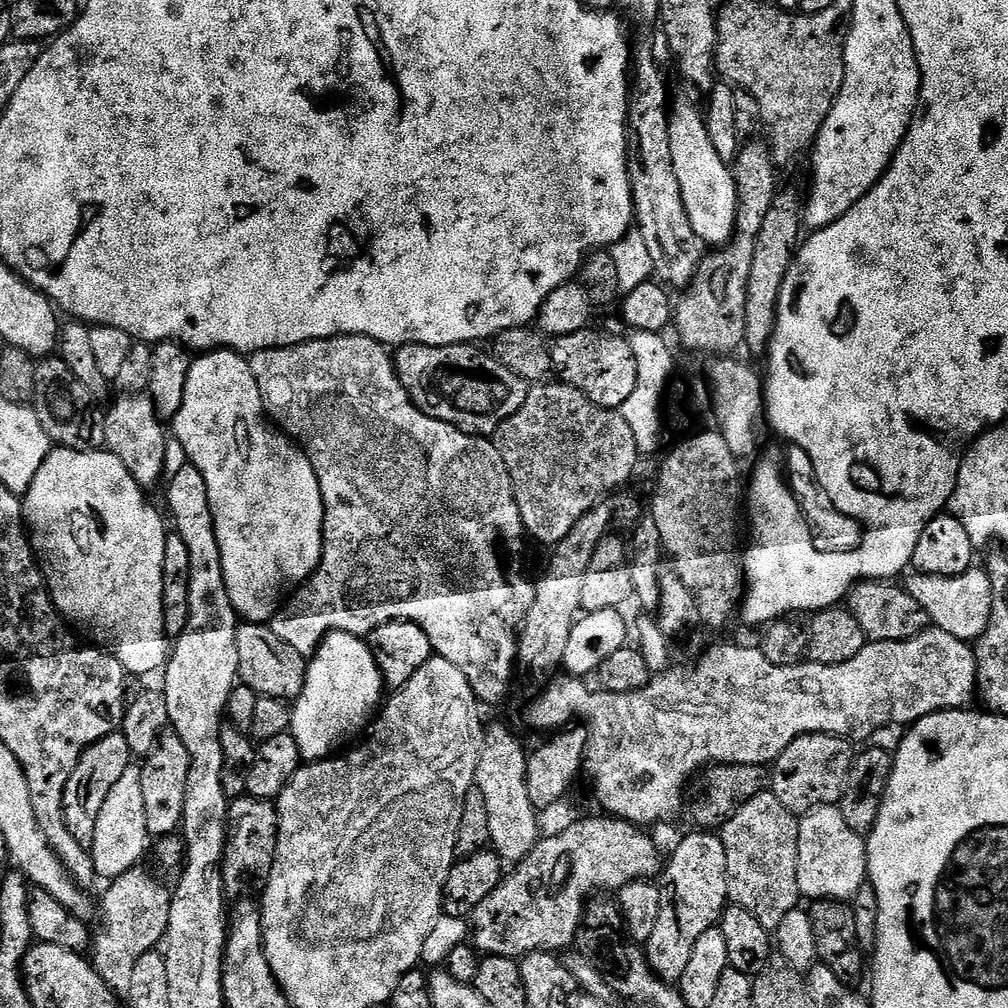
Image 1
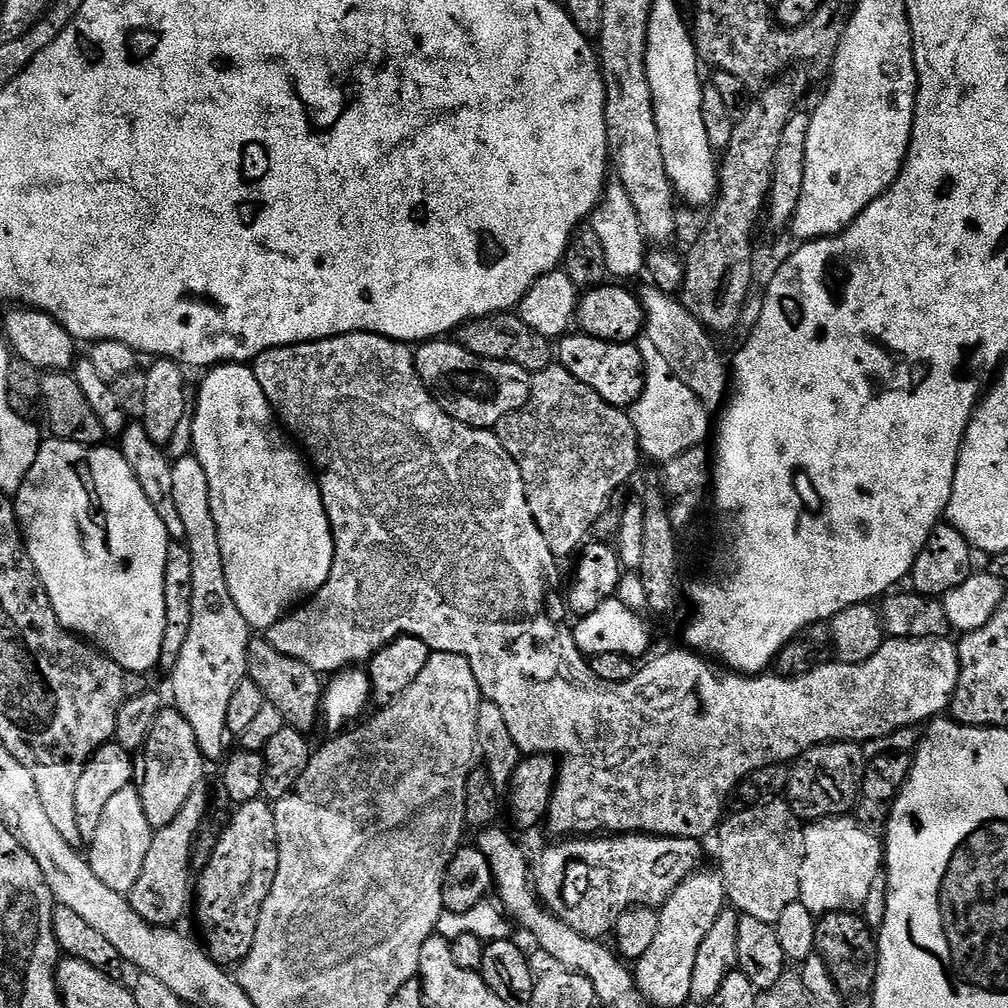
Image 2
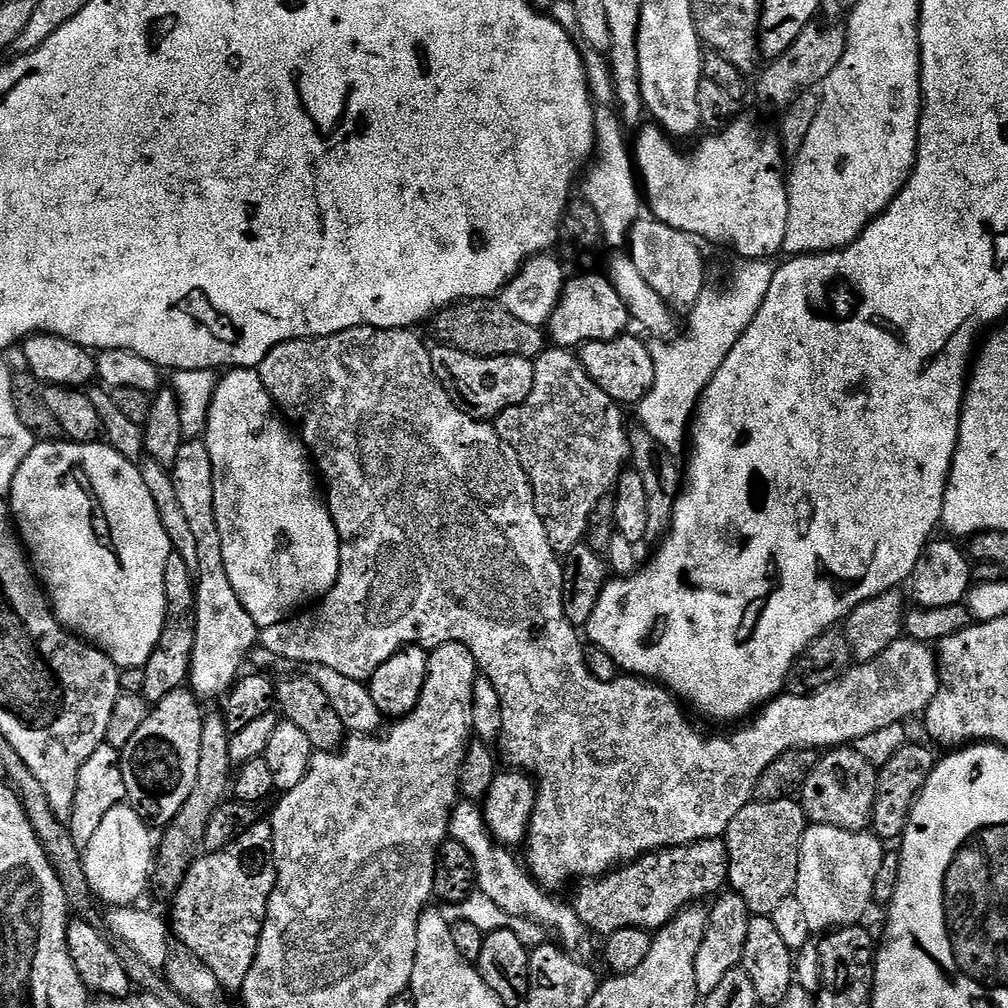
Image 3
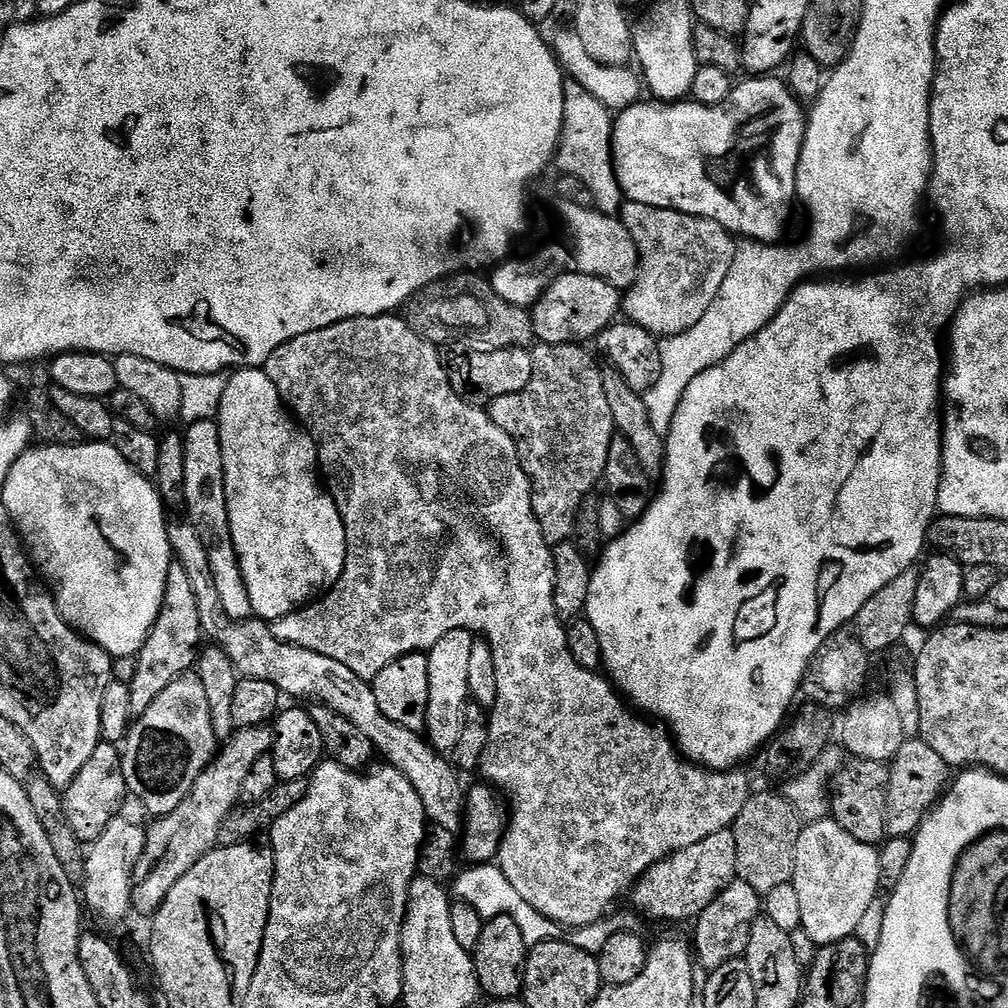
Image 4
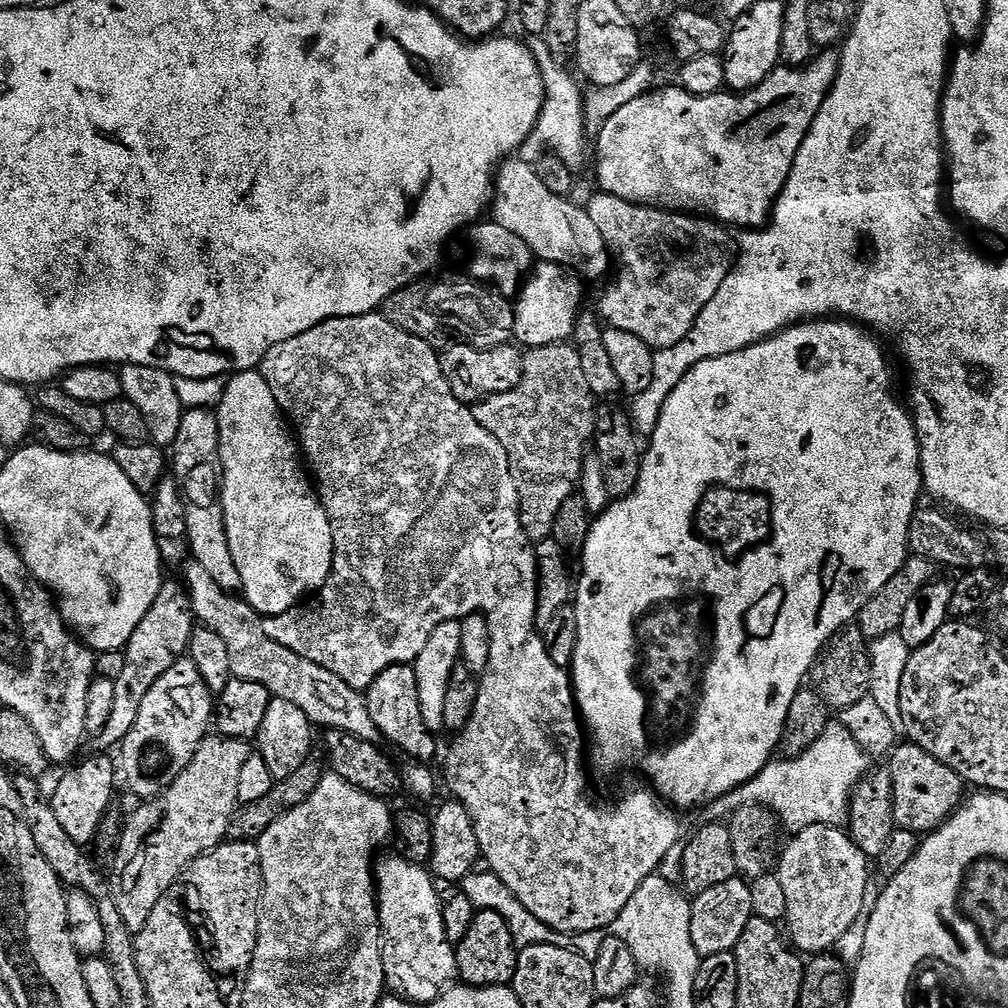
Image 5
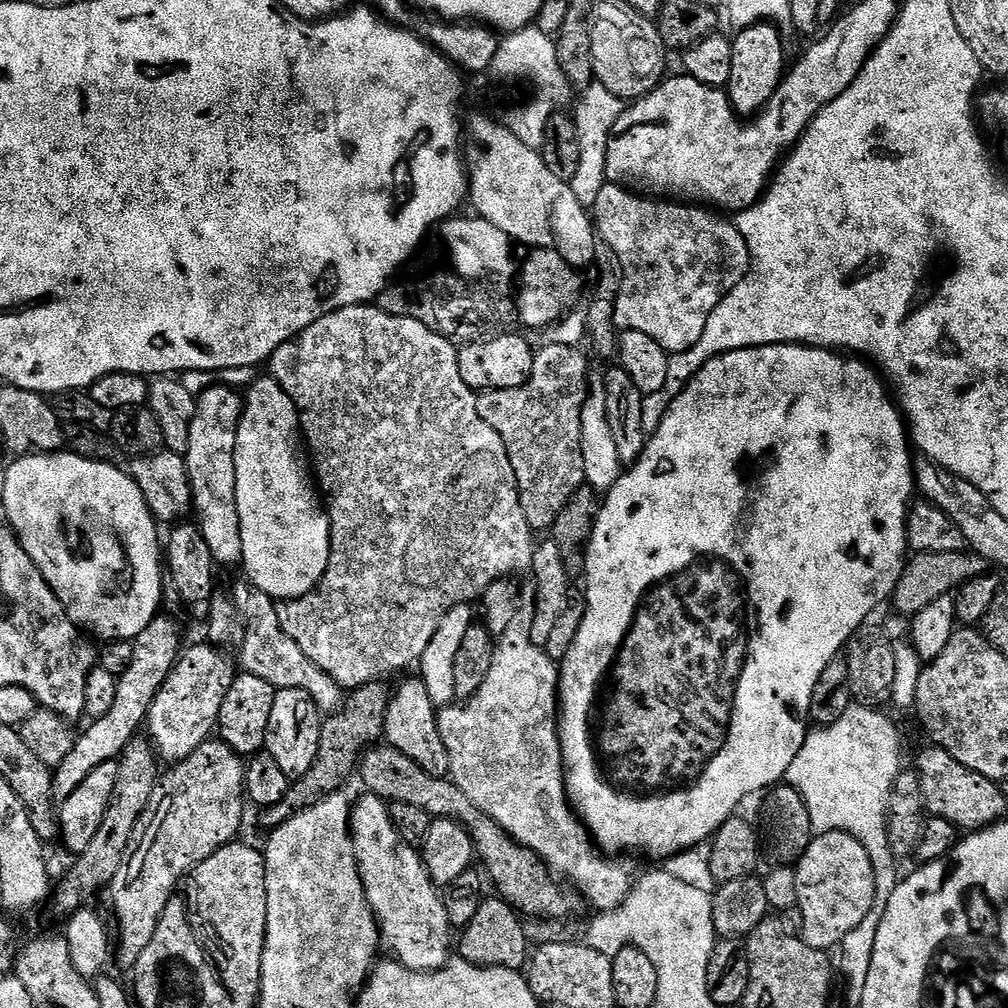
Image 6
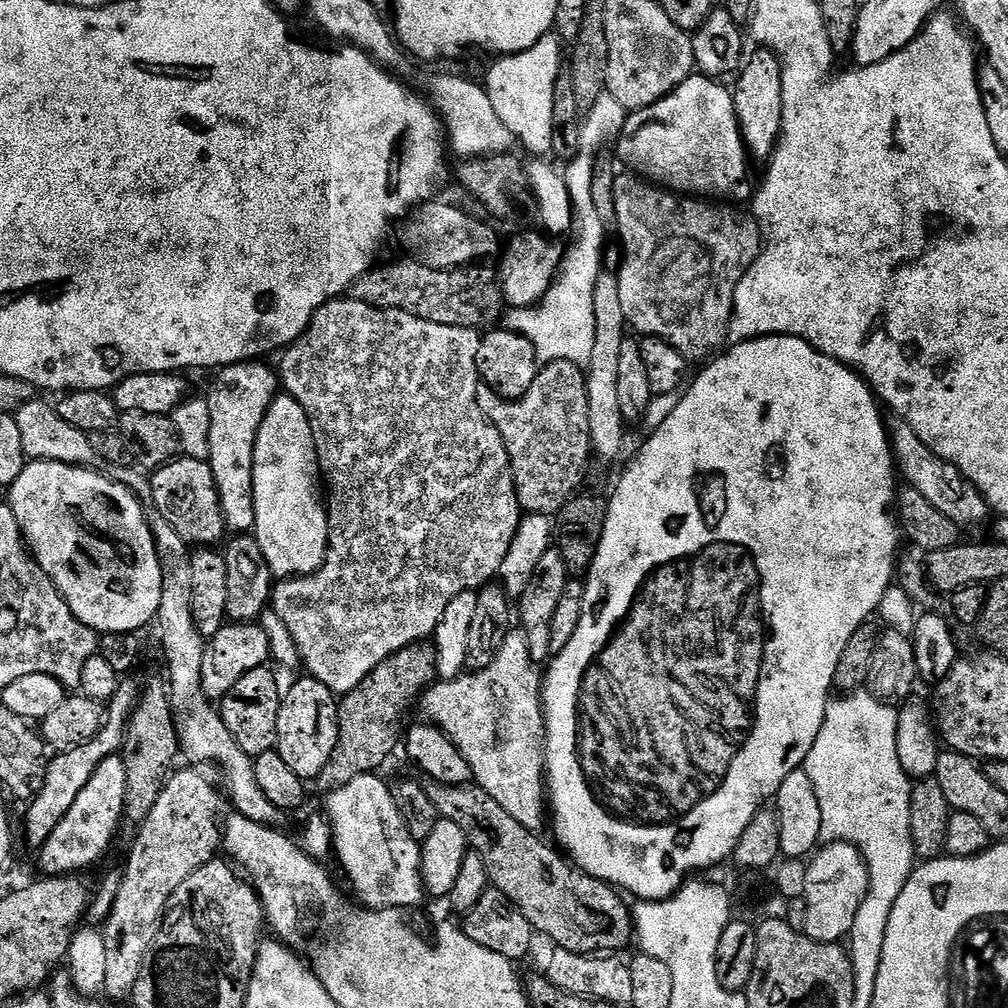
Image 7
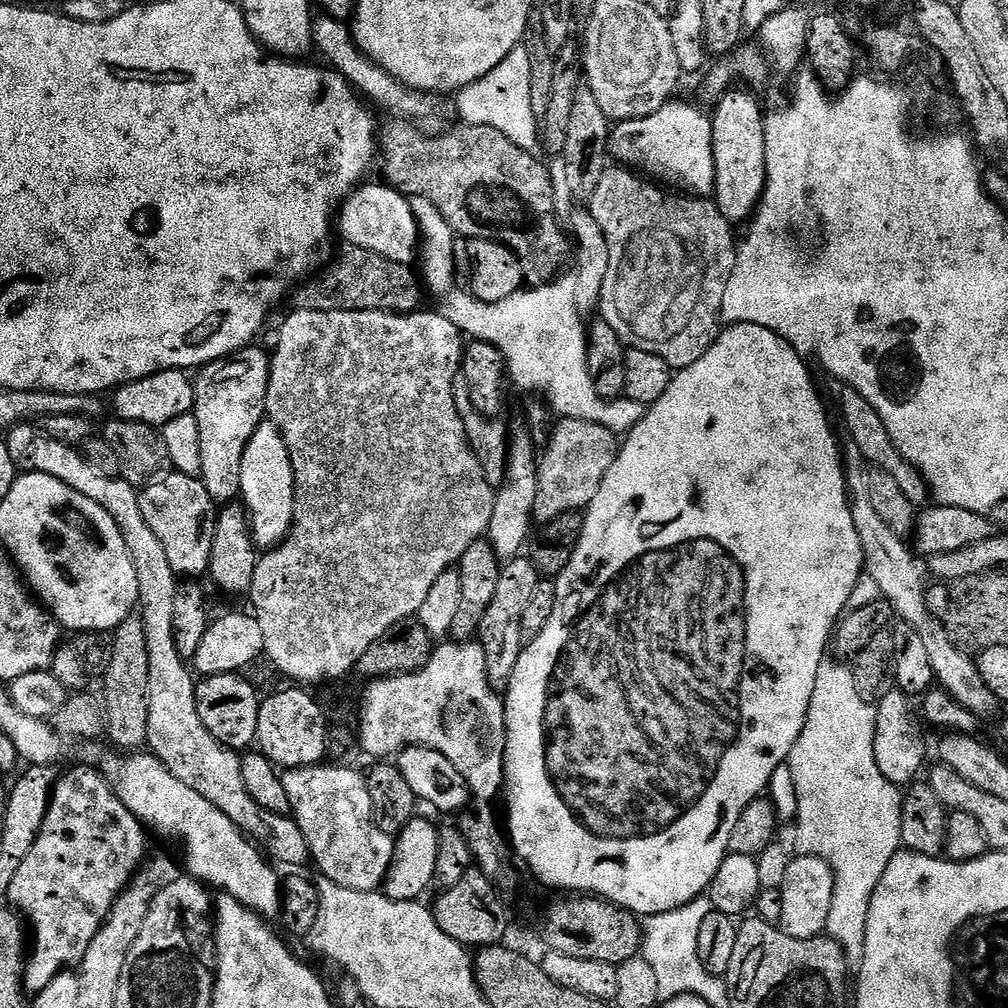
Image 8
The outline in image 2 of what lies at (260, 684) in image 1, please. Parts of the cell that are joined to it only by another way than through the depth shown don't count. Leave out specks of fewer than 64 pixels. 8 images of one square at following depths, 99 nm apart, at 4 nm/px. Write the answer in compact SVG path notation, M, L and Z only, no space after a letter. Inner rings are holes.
M267 638L249 639L247 679L258 682L258 690L262 690L265 701L277 708L278 714L282 714L285 725L296 728L303 734L310 733L312 727L321 719L321 701L325 692L325 685L321 673L316 672L306 662L298 662L298 658L290 658L274 646L270 646Z

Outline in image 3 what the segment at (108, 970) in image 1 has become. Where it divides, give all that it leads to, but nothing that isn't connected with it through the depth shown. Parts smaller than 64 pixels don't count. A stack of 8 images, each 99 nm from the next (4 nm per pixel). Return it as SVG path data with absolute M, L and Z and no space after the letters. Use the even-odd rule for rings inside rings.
M218 712L212 715L209 713L203 722L198 780L190 792L190 798L182 806L182 810L165 827L163 831L165 834L162 840L159 839L156 850L154 882L155 885L157 882L162 891L168 892L167 894L174 894L178 886L181 885L189 866L195 860L199 848L203 845L206 825L210 820L210 816L227 797L234 774L234 765L230 758L229 738L230 733L223 715Z

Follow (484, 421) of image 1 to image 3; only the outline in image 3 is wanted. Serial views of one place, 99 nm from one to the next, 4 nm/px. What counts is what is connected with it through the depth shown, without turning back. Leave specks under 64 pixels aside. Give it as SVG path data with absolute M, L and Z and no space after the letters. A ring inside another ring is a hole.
M447 346L433 347L431 353L438 382L442 382L452 401L475 420L495 421L502 410L526 402L530 390L534 390L534 363L521 356L475 356Z

